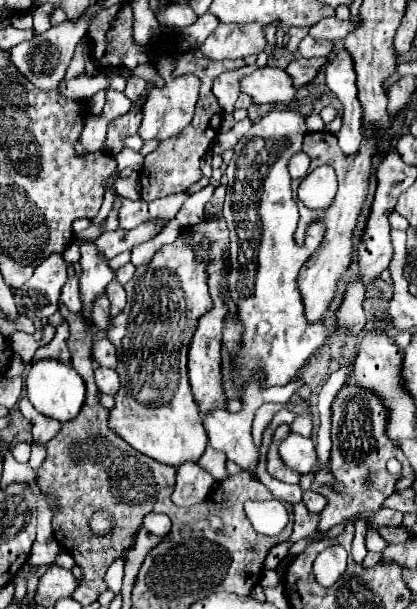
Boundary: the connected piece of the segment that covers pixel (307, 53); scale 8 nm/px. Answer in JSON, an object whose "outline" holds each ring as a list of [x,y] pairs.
{"outline":[[[310,35],[298,47],[298,53],[302,57],[306,57],[306,59],[324,57],[324,55],[330,55],[332,51],[334,51],[334,43],[332,41],[318,41],[318,39],[312,39]]]}

